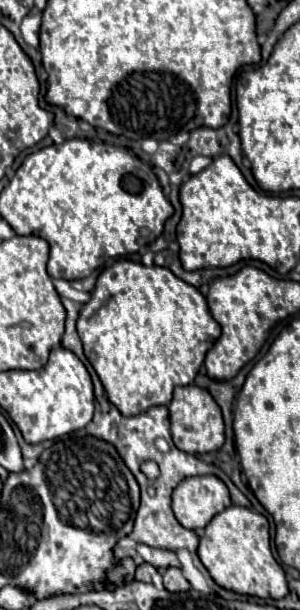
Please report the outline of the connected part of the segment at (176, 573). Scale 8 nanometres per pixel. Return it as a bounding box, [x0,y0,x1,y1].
[163,567,191,593]

